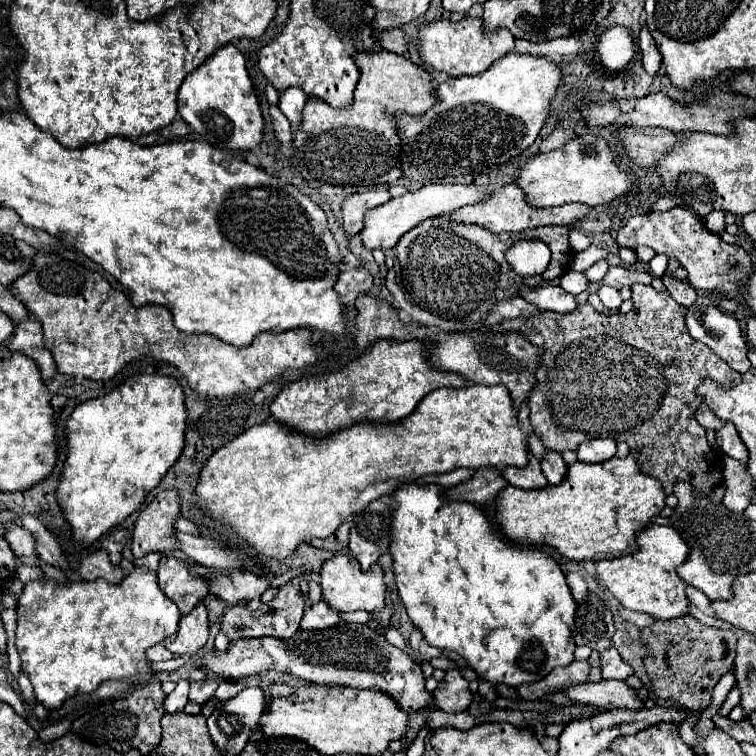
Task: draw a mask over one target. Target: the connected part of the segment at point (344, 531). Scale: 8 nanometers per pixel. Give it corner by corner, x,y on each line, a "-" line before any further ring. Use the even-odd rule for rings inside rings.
346,521
330,537
326,537
326,539
310,539
310,545
318,547
318,549
328,549
328,551
334,551
334,553
348,551
348,531
350,531
350,523

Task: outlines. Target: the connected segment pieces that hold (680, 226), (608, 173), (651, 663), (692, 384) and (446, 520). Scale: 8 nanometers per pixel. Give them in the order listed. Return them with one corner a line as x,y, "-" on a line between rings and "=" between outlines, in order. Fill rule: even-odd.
674,207
670,211
652,211
628,219
628,223
618,231
618,243
622,247
645,245
656,253
674,257
688,271
688,283
700,291
718,293
720,287
740,287
746,285
754,265
750,255
740,245
728,245
720,235
708,231
704,221
696,211
688,207
=
582,135
556,151
538,153
518,171
516,183
534,207
558,207
566,203
596,207
606,205
632,189
632,179
616,165
608,143
596,135
=
684,615
672,621
654,621
640,631
640,641
646,647
644,667
652,683
652,691
660,683
660,701
674,701
684,711
706,711
712,705
712,691
728,667
734,665
736,635
726,629
714,629
-
710,665
710,669
708,669
=
634,283
631,288
631,299
634,301
634,309
630,313
600,313
596,311
590,303
582,303
576,307
576,311
572,313
552,313
552,311
542,311
540,315
530,317
530,319
514,319
514,321
502,321
498,323
498,331
500,333
520,333
524,339
528,339
532,345
540,347
544,353
540,355
540,367
536,369
536,383
530,391
528,397
528,407
530,407
530,421
532,427
536,431
536,435
540,437
540,441
544,443
546,449
550,451
576,451
580,443
586,443
590,439
598,439
598,437
610,437
614,441
626,441
630,445
630,449
638,449
640,451
640,469
656,479
660,479
660,483
664,485
666,495
672,493
676,481
686,481
694,487
694,495
710,495
714,491
716,485
722,483
722,473
718,473
718,469
722,469
722,461
718,459
718,455
714,455
714,449
708,445
706,439
706,429
700,427
700,423
696,423
696,409
700,405
700,395
696,393
698,383
702,383
702,379
713,379
723,387
732,387
732,383
740,383
740,373
736,373
734,369
730,369
716,353
712,353
708,347
704,347
702,343
696,343
684,323
684,315
686,315
686,307
678,305
668,291
656,291
652,285
640,285
=
416,482
400,485
392,493
392,523
390,523
390,555
394,561
394,575
396,575
396,587
398,595
408,611
408,617
412,623
424,633
424,639
432,643
438,649
448,649
460,653
470,667
486,681
490,683
506,683
510,687
518,687
522,683
532,683
548,675
554,667
568,665
574,661
574,641
572,641
572,625
574,625
574,613
576,613
576,601
570,593
570,587
566,583
566,577
560,569
560,565
544,551
540,549
524,549
514,547
506,539
500,539
500,535
492,529
482,509
476,505
464,503
464,501
446,501
444,499
444,487
436,484
419,485

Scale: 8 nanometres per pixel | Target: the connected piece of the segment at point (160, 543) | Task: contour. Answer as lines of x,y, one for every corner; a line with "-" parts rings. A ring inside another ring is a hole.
160,491
138,515
134,525
132,553
144,557
152,551
168,551
174,545
174,519
180,513
176,491

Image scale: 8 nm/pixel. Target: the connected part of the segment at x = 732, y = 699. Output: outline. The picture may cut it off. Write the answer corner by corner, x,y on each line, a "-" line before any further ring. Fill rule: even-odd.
732,687
732,691
728,693
726,701
722,703
722,709
720,709
720,715
728,715
736,705
740,703
740,689
738,687

